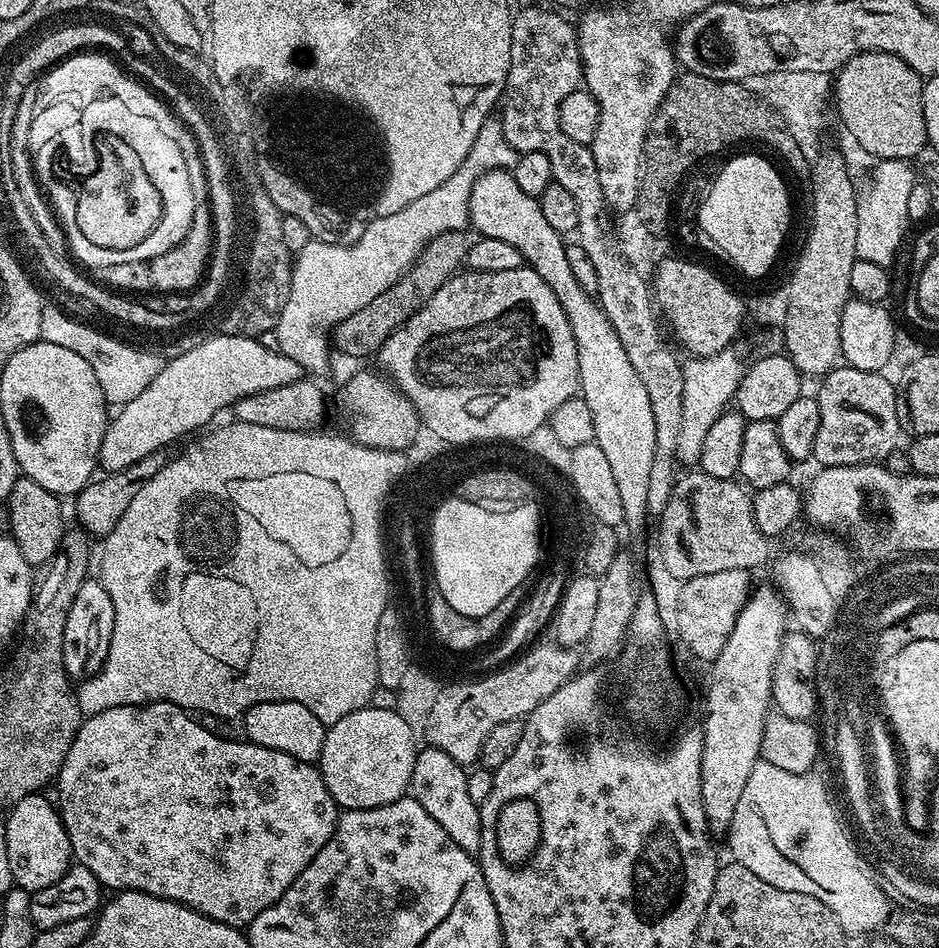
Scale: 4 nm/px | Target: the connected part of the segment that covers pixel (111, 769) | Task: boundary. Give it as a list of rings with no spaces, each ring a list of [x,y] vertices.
[[[155,700],[152,704],[118,706],[87,717],[66,754],[66,762],[62,762],[62,770],[54,781],[54,788],[60,791],[58,811],[70,838],[75,863],[86,866],[86,870],[90,870],[90,874],[94,874],[94,878],[98,878],[105,889],[145,892],[173,900],[202,913],[206,918],[214,918],[239,929],[252,924],[254,918],[262,914],[262,910],[274,906],[274,902],[278,902],[278,898],[290,890],[298,874],[302,874],[302,870],[314,862],[318,850],[330,842],[338,819],[336,803],[316,764],[307,764],[298,758],[290,758],[290,754],[285,752],[270,750],[266,746],[244,740],[218,738],[218,734],[210,734],[210,730],[206,730],[199,719],[193,718],[177,704],[165,700]]]

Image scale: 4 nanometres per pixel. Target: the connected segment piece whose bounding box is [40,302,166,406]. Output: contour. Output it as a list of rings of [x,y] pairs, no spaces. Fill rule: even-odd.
[[[51,302],[45,303],[42,310],[40,340],[45,344],[66,346],[66,350],[74,350],[74,354],[82,354],[82,358],[90,362],[90,370],[94,370],[94,378],[98,378],[98,386],[102,386],[102,394],[109,405],[123,406],[137,398],[138,394],[150,384],[153,376],[164,369],[165,357],[158,355],[155,350],[137,346],[115,335],[107,336],[110,335],[107,331],[84,320],[83,322],[67,316],[62,309],[55,308]]]

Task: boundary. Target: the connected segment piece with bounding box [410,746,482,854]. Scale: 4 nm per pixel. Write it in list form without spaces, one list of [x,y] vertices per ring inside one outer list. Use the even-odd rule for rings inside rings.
[[[431,746],[421,747],[417,751],[410,785],[412,799],[420,803],[422,810],[426,810],[426,814],[430,814],[430,818],[434,818],[434,822],[438,822],[438,826],[442,826],[442,830],[446,830],[446,834],[450,834],[450,838],[462,846],[462,850],[476,854],[482,842],[480,805],[474,802],[474,798],[470,798],[467,781],[465,765],[454,762],[450,754],[442,754],[442,750]]]

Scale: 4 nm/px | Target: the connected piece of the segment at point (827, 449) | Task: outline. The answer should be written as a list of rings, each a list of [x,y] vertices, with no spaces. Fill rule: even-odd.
[[[837,366],[819,381],[820,392],[815,393],[815,398],[820,421],[811,454],[811,459],[817,460],[817,465],[833,468],[883,462],[901,447],[902,429],[896,405],[898,388],[884,375],[883,371],[867,372]]]

